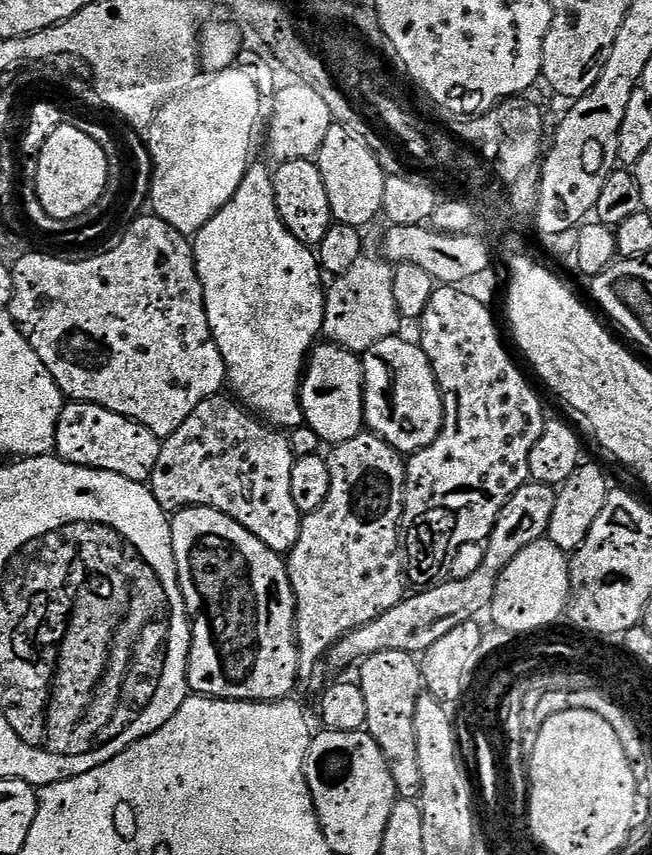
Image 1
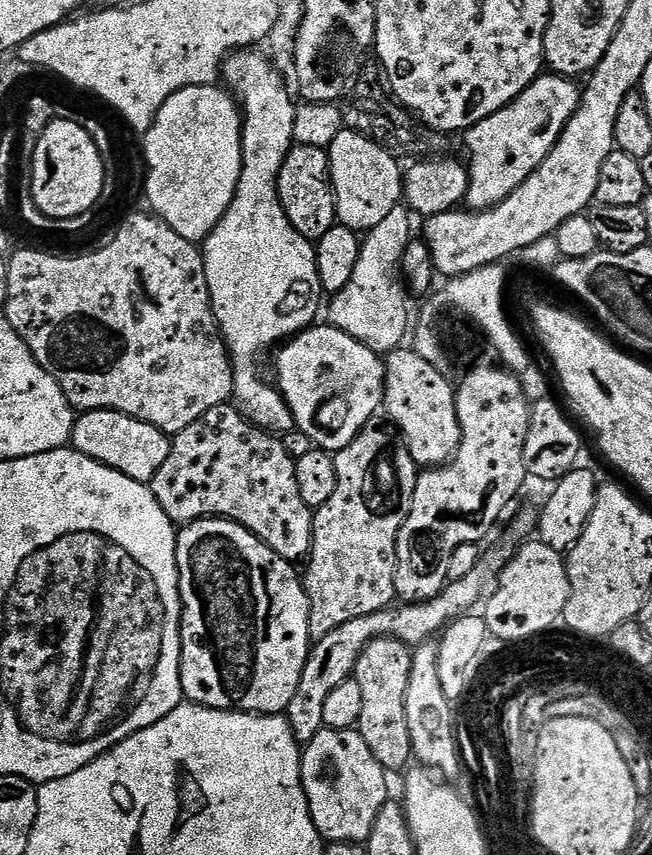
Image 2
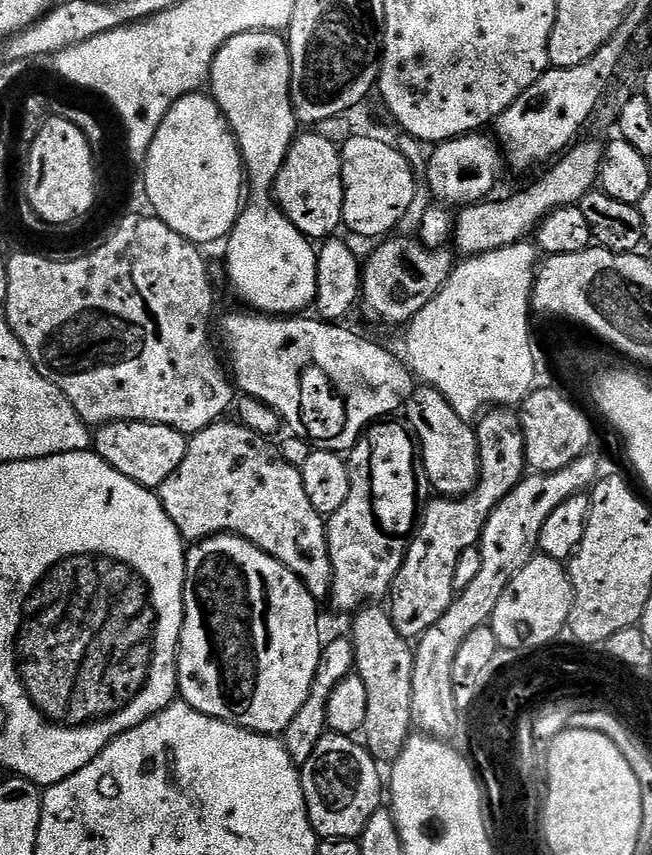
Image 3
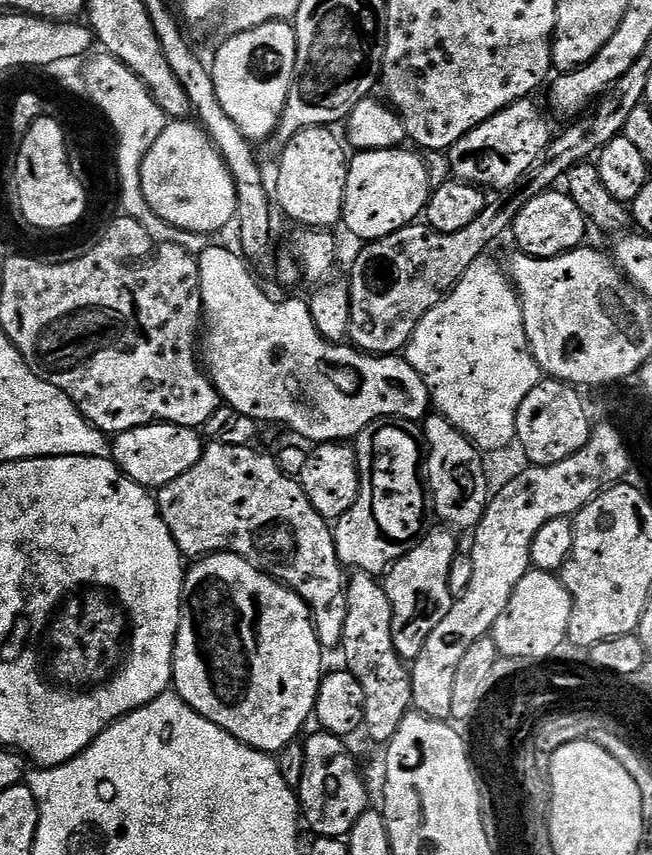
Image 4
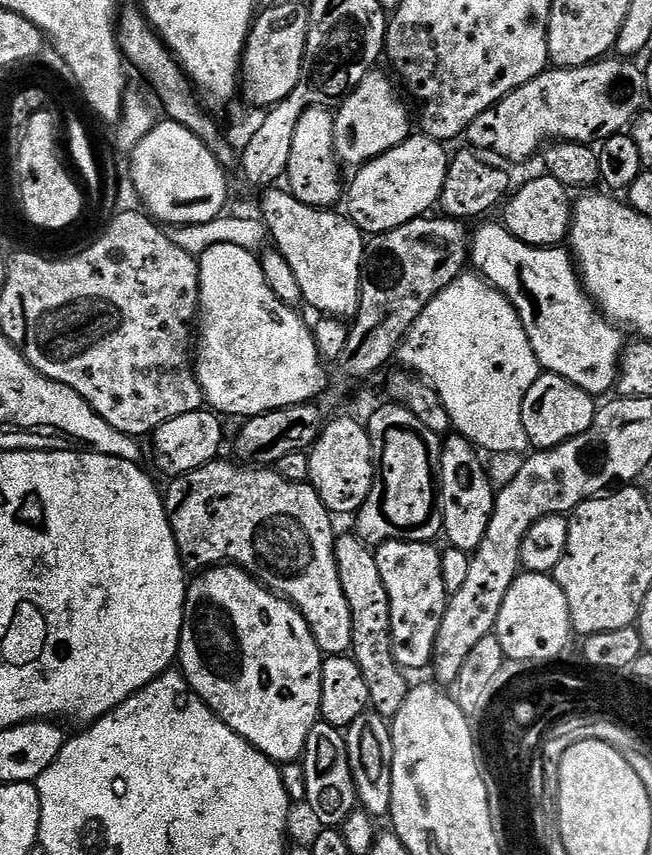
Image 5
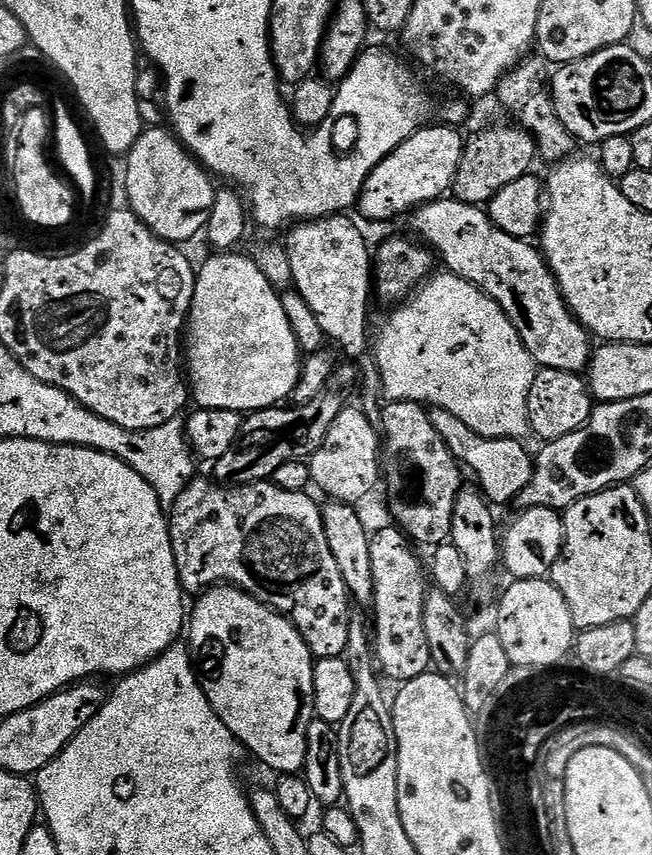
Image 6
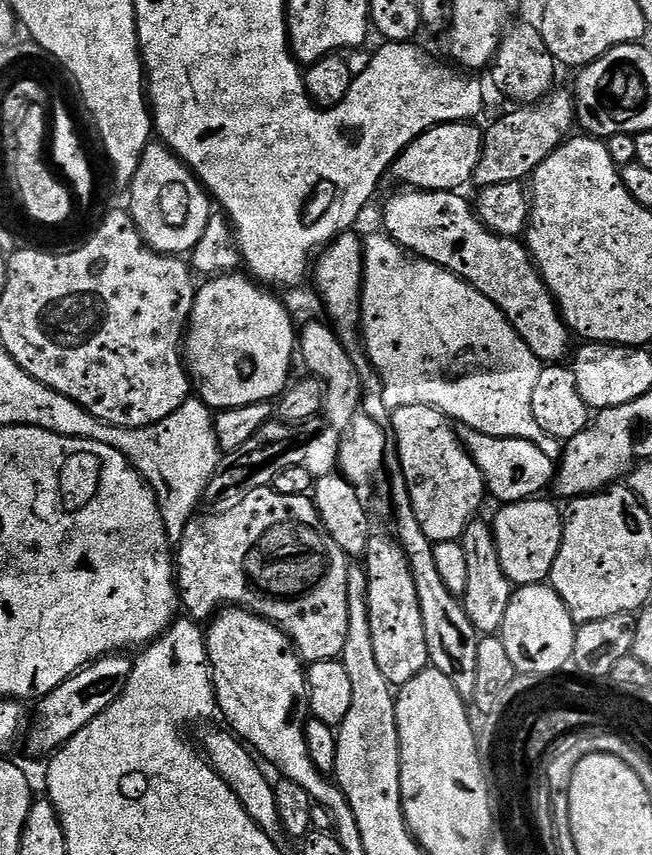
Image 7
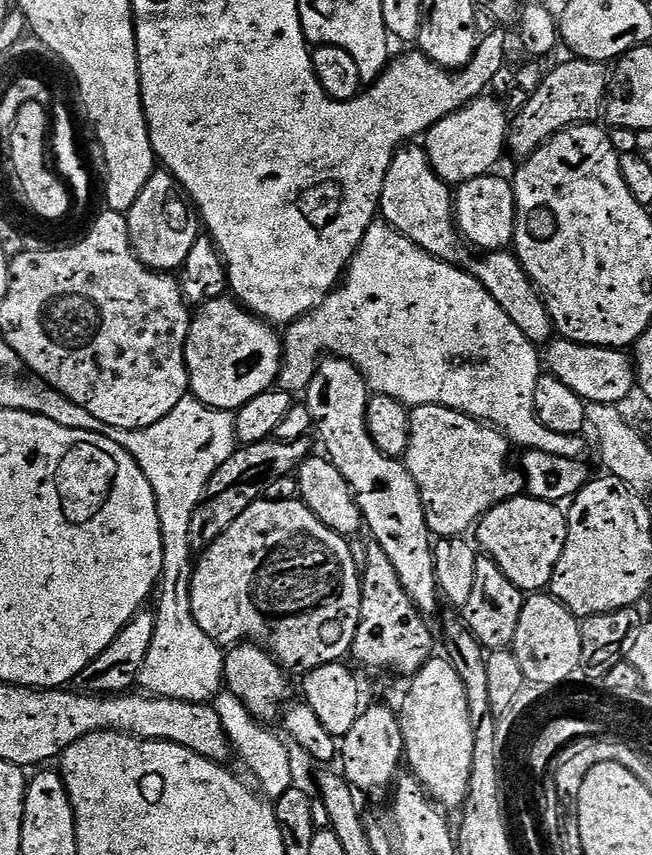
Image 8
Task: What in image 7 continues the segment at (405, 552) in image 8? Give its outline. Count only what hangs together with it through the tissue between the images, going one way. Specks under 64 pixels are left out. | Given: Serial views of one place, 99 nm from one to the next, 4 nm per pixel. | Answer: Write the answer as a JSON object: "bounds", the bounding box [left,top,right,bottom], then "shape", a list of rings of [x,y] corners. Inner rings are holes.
{"bounds":[298,322,363,432],"shape":[[[310,322],[298,334],[298,352],[307,370],[322,381],[324,391],[323,415],[325,421],[337,432],[346,432],[361,411],[363,384],[351,360],[348,349],[335,329],[327,323]]]}

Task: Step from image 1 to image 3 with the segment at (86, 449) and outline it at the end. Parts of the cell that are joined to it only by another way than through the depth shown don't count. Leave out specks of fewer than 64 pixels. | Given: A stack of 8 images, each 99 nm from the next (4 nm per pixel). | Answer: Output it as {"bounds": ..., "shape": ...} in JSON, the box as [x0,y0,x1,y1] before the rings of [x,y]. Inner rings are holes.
{"bounds":[94,420,188,490],"shape":[[[116,420],[112,424],[99,425],[94,432],[94,451],[97,456],[101,456],[107,464],[114,466],[114,470],[118,470],[118,474],[126,474],[126,478],[138,482],[144,488],[153,490],[159,490],[162,482],[166,482],[166,478],[170,478],[170,474],[174,474],[174,470],[182,462],[187,449],[188,440],[185,433],[174,430],[165,424],[147,424],[137,420]]]}

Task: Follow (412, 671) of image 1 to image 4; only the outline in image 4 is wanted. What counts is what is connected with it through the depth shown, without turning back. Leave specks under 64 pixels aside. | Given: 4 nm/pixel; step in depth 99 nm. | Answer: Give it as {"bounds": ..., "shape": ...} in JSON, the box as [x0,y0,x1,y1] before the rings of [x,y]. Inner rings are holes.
{"bounds":[342,570,414,742],"shape":[[[356,570],[347,581],[346,591],[348,613],[344,623],[342,653],[348,659],[347,667],[360,677],[366,694],[363,727],[368,728],[374,739],[387,742],[402,726],[402,720],[414,704],[410,668],[396,652],[392,637],[392,603],[383,583],[371,572]]]}

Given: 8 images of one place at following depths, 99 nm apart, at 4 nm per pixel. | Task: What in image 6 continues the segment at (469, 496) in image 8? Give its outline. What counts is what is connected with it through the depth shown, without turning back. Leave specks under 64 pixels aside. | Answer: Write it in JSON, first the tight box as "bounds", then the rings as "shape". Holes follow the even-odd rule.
{"bounds":[383,400,462,546],"shape":[[[394,400],[383,405],[384,430],[383,435],[386,437],[386,443],[383,445],[383,454],[390,454],[398,457],[404,462],[409,469],[412,468],[416,473],[410,476],[411,484],[404,496],[398,496],[397,499],[403,498],[403,505],[400,507],[395,523],[417,545],[432,544],[431,546],[439,546],[449,539],[452,535],[452,519],[454,518],[454,502],[458,498],[462,481],[460,481],[460,471],[462,465],[452,456],[450,450],[446,446],[446,442],[442,440],[438,434],[438,430],[434,428],[434,422],[428,417],[429,409],[422,404],[414,402],[406,402],[405,400]]]}

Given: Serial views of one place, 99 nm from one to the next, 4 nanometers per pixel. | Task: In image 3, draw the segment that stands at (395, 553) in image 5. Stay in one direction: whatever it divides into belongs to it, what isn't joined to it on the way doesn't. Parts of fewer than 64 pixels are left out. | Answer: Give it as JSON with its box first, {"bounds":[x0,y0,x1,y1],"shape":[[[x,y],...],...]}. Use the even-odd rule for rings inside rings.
{"bounds":[390,406,526,637],"shape":[[[504,406],[493,407],[479,417],[474,431],[480,451],[480,478],[475,488],[467,496],[436,498],[425,512],[423,509],[408,552],[392,583],[390,615],[402,637],[420,637],[446,614],[454,599],[454,574],[459,556],[467,548],[479,545],[480,535],[498,502],[502,502],[526,475],[524,431],[515,411]]]}

